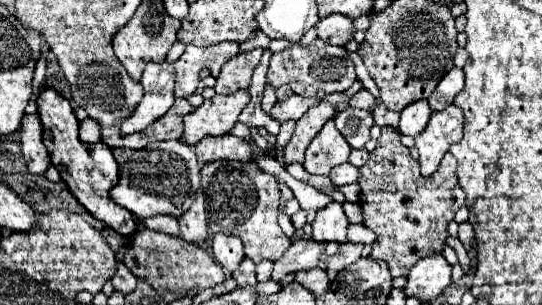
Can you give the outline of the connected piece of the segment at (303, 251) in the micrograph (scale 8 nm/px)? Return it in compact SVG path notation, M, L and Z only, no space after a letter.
M297 239L297 241L293 241L291 247L283 253L283 263L285 265L281 265L281 259L275 261L273 279L281 281L287 273L317 267L319 259L325 253L325 248L326 243L318 243L313 240Z

